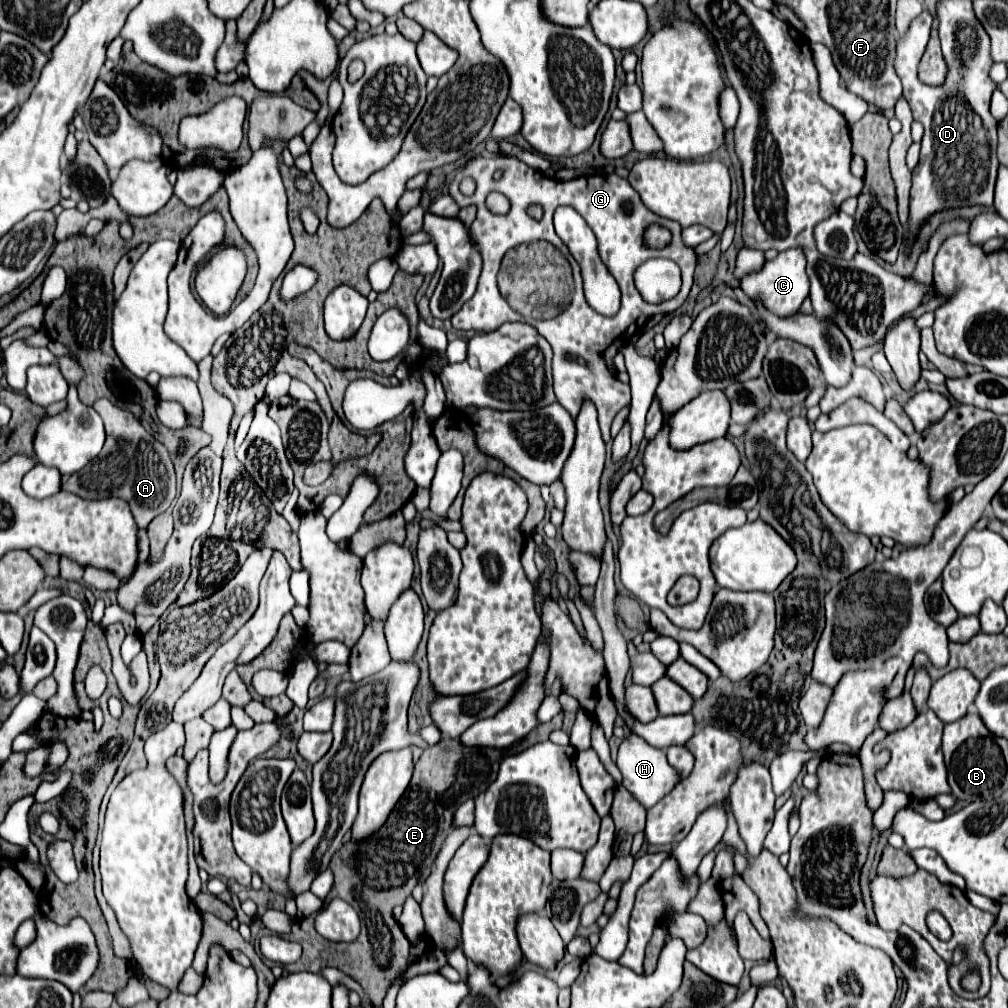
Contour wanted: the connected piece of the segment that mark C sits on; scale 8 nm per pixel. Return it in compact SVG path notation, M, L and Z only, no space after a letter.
M792 248L786 252L780 252L774 260L768 260L762 268L762 272L756 272L754 276L746 276L742 280L740 288L744 294L756 302L760 302L768 312L784 318L784 316L794 316L804 302L804 298L810 292L808 276L806 276L806 260L800 248Z

